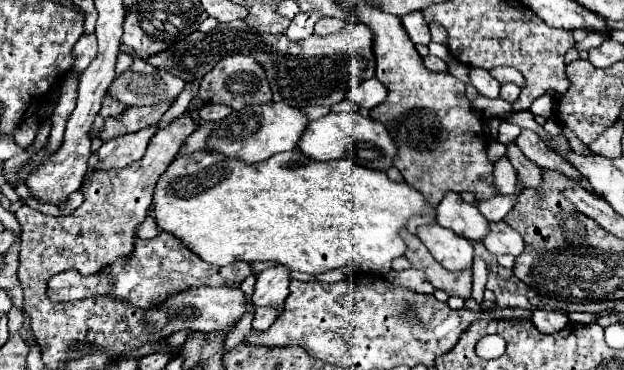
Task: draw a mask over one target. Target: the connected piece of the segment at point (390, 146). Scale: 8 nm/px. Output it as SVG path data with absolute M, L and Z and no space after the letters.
M358 111L352 113L328 113L322 119L310 121L306 135L300 139L298 149L316 161L330 161L330 159L350 159L362 167L388 171L392 167L392 161L398 153L398 147L394 139L390 137L384 123L362 115Z

